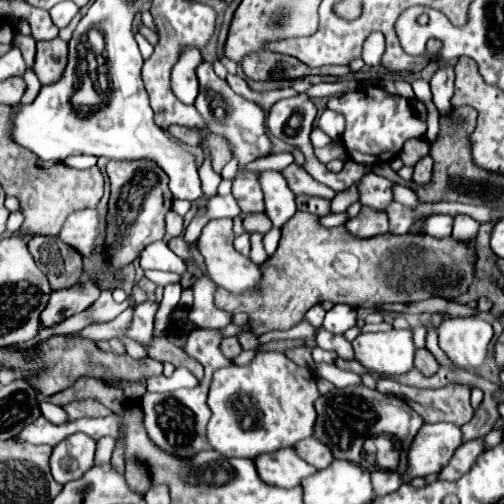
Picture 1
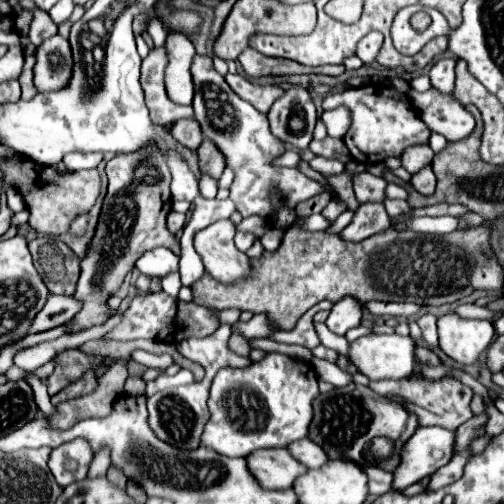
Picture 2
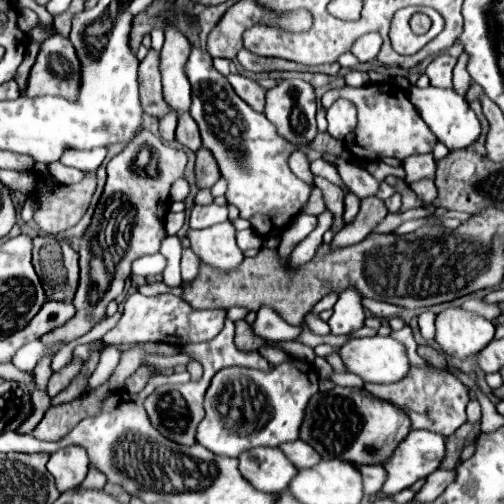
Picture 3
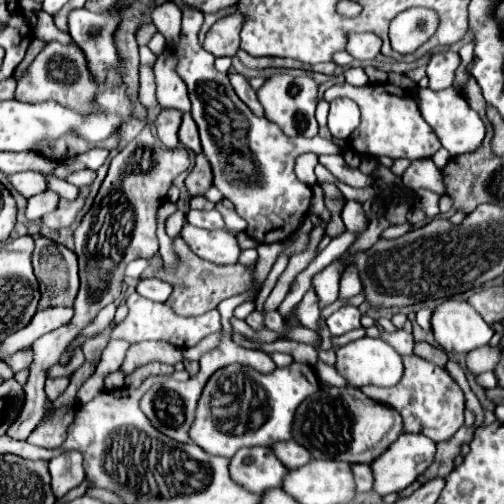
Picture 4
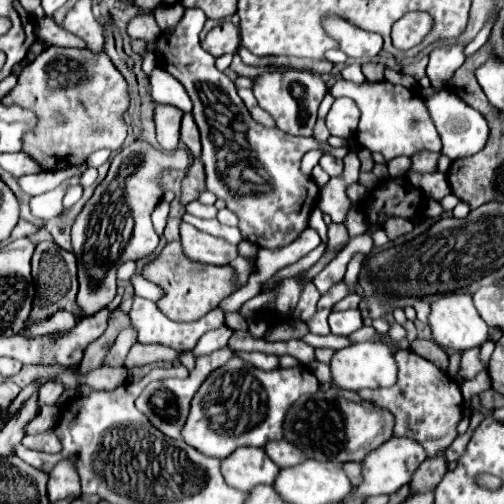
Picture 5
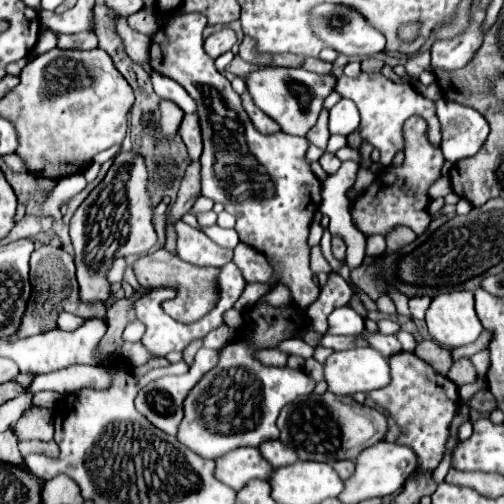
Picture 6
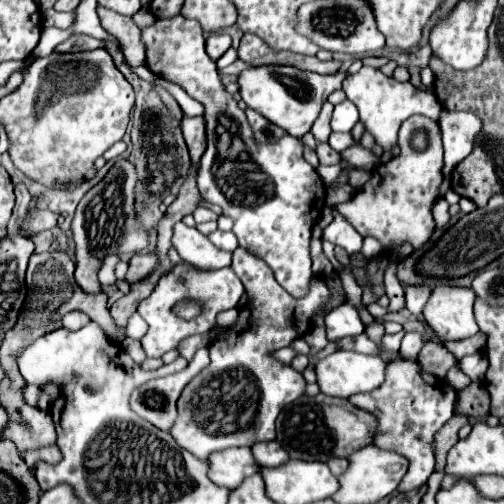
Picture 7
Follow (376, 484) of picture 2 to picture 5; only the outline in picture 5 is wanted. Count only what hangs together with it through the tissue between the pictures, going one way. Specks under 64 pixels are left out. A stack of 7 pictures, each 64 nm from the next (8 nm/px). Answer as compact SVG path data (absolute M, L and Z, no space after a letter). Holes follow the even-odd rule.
M348 462L348 464L344 464L344 470L348 472L348 478L352 480L352 484L358 488L362 484L362 464Z

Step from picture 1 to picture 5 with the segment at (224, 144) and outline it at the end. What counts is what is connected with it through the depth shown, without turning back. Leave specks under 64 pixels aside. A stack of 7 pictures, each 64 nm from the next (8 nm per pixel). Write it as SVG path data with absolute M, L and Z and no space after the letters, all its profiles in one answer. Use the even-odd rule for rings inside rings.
M194 158L186 178L182 180L182 202L188 204L190 200L196 200L206 190L206 172L200 158Z

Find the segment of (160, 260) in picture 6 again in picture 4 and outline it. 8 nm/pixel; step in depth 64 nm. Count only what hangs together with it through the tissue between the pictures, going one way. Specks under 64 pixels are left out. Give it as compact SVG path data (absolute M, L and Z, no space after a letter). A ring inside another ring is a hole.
M182 236L174 238L174 248L180 256L180 264L176 272L166 272L164 268L160 268L158 276L166 282L170 282L174 286L172 296L168 298L168 304L172 304L172 308L176 308L176 312L180 312L180 316L198 316L204 314L208 310L214 310L222 300L250 292L254 288L254 272L256 266L244 266L244 264L232 264L232 266L216 266L212 262L200 260L198 256L194 256L194 252L188 248L188 244L184 242Z

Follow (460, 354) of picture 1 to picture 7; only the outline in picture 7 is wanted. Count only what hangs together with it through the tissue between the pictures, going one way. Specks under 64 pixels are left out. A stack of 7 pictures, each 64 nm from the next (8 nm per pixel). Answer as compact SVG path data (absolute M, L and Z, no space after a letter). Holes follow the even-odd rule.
M438 286L424 306L424 320L440 340L466 340L480 332L474 318L474 298L470 288Z

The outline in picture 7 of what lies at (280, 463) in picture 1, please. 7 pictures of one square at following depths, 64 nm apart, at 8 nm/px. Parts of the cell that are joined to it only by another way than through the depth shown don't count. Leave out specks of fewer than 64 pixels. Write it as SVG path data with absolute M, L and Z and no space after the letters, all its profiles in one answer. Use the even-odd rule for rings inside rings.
M230 448L210 456L210 480L230 490L238 488L244 478L260 472L260 464L252 456L252 448Z

